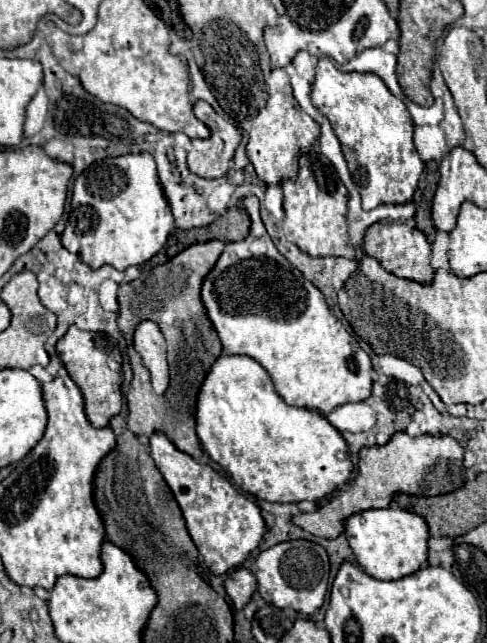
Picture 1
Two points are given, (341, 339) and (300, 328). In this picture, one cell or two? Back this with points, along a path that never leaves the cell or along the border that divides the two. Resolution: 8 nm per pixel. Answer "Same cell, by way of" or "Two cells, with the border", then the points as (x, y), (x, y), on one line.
Same cell, by way of (310, 338)

